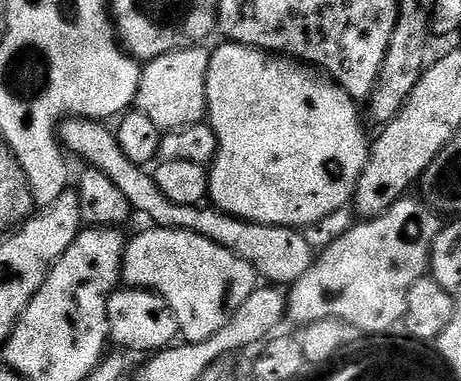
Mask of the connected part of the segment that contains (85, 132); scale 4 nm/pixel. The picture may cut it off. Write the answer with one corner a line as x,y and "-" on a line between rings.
70,118
61,122
59,139
66,153
74,152
82,156
90,168
97,168
115,186
119,186
123,198
127,198
130,209
134,213
142,212
158,228
178,228
199,234
219,246
234,252
243,262
247,262
257,271
262,281
273,286
292,286
296,280
303,278
315,259
315,248
304,240
302,233
287,226
271,226
270,224
256,224
243,218
235,218
226,212
220,212
212,206
179,206
171,202
159,190
152,175
142,165
131,162
127,154
119,146
112,127
106,126
99,120
82,120

